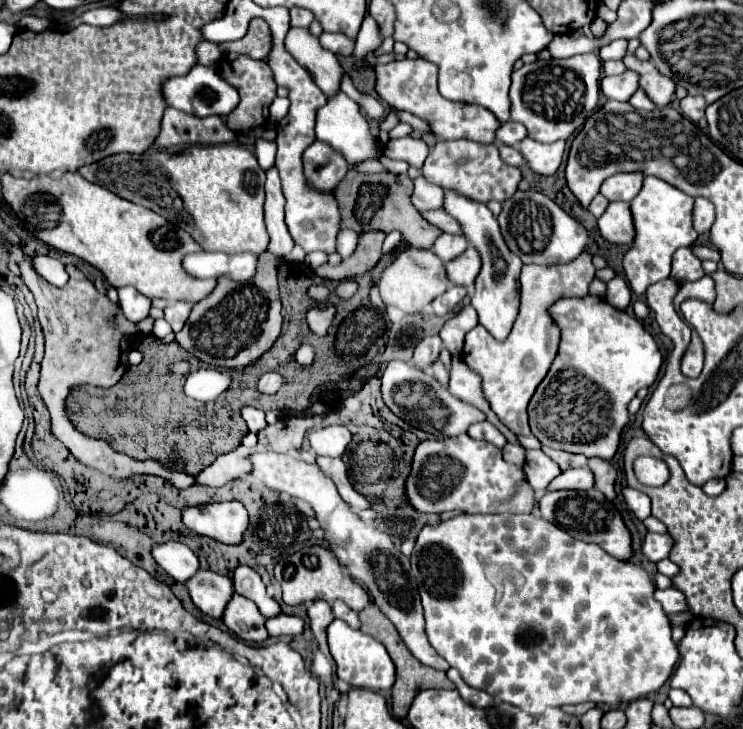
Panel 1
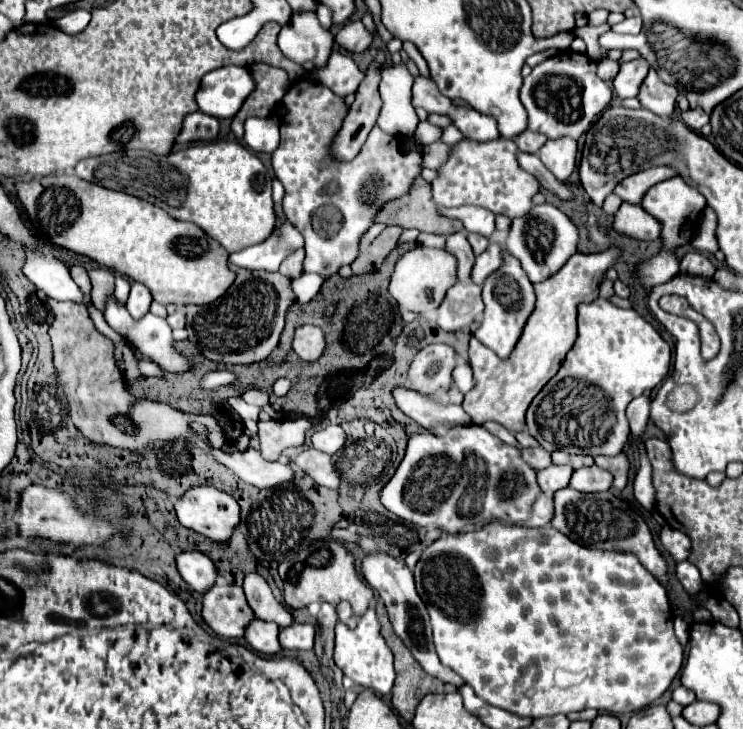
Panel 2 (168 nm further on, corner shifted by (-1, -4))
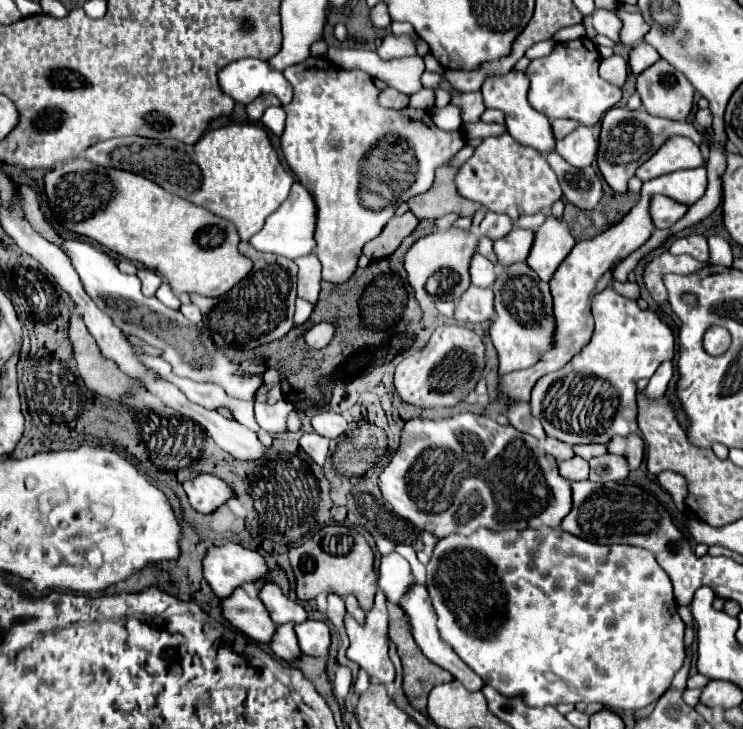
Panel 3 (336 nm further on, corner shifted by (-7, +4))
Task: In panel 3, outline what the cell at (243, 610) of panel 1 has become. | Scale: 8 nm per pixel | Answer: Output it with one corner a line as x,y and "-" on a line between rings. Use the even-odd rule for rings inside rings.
284,624
284,626
278,626
274,638
272,638
272,652
286,660
286,662
294,662
302,656
302,650
298,648
298,640
296,640
296,632
294,632
294,626
292,624

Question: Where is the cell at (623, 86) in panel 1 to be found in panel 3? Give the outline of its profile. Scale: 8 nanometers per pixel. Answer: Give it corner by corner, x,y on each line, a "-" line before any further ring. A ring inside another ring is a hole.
640,42
638,46
632,48
630,52
630,68
632,72
638,76
642,70
650,68
652,64
656,64
660,60
660,54
646,42

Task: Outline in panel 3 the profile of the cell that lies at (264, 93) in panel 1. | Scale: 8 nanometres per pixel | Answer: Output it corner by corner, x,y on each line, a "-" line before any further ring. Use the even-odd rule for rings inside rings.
258,96
254,102
250,102
250,104
246,106
248,118
254,120
254,122
258,122
268,106
280,106
280,100
278,100
276,96

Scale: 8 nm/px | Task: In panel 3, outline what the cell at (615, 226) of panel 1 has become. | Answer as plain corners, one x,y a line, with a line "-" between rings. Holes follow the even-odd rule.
654,196
652,204
650,204
650,214
654,220
654,226
658,230
666,230
672,228
686,212
688,212
688,204
680,204
668,196

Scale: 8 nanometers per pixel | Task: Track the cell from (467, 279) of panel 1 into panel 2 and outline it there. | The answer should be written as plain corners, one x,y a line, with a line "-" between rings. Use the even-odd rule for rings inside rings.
488,244
488,248
476,256
476,262
474,262
474,268
472,268
472,282
482,286
486,276
492,274
494,270
498,270
502,264
502,246
500,244

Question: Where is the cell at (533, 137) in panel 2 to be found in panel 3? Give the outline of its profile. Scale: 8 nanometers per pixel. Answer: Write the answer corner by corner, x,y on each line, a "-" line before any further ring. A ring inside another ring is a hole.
554,120
554,136
556,140
564,138
566,134
570,134
572,130
576,130
580,126
580,122
572,122
572,120

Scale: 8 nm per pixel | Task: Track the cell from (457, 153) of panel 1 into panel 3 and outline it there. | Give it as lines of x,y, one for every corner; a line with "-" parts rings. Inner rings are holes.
508,132
482,140
474,156
460,166
456,186
460,196
480,202
496,214
506,214
512,218
512,222
524,214
550,210
552,204
562,198
560,184
546,158
534,148
518,144

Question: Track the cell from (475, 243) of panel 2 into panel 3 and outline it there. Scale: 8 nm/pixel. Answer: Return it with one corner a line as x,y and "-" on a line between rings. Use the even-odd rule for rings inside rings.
480,238
480,242
478,242
478,252
480,252
484,258
488,258
490,262
494,262
494,264
498,266
496,254
494,254
494,250
492,250
492,240
490,240
490,238

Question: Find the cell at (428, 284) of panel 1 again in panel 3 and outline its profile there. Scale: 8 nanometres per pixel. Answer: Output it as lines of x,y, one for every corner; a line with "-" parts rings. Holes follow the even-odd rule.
450,228
450,230
438,230
432,232
418,242
412,244
412,248
406,252
404,258
404,268
408,272
408,282
416,292
416,300
452,300
456,302
464,290
470,286
470,274
468,266
472,260
472,254
476,252
476,242
478,236
470,230
460,230
460,228
-
436,276
436,294
430,294
426,290
428,280

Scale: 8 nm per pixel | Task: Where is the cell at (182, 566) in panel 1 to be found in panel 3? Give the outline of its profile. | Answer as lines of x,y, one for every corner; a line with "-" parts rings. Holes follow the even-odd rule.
240,544
210,548
204,558
204,578
218,598
228,598
232,590
246,582
266,580
270,568
262,554

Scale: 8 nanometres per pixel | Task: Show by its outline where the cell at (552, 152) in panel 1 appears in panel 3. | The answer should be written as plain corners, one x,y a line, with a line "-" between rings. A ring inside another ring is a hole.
588,126
576,128
572,134
558,140
558,144
556,144
556,152
568,164
572,164
576,168
586,168
586,166
594,164
596,150
598,150
598,140
594,138
594,134

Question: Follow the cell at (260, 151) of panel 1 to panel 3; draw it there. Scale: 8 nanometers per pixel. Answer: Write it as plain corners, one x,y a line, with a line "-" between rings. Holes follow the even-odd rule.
296,182
290,190
290,196
280,204
276,212
272,212
266,218
262,230
254,234
254,238
250,238
250,244
260,252
272,252
272,254
280,254
290,260
296,260
300,256
308,256
314,252
316,248
314,230
316,230
316,202
312,194

